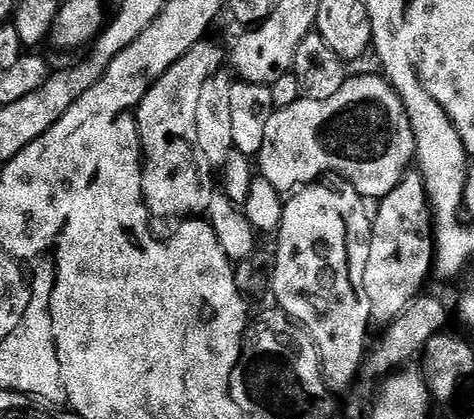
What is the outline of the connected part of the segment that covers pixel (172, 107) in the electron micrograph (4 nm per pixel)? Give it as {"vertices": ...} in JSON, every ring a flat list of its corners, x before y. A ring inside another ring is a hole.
{"vertices":[[206,39,191,47,179,63,175,63,157,80,143,95,137,104,135,120,139,139,141,140,141,178,143,179,143,199,149,209,150,218,177,217,189,219,194,215,208,214,211,199,215,192,215,169,207,163,203,151,199,147,199,131,195,127,195,115,199,112,199,93,215,73,222,72,227,61,227,53,220,49,212,39]]}

